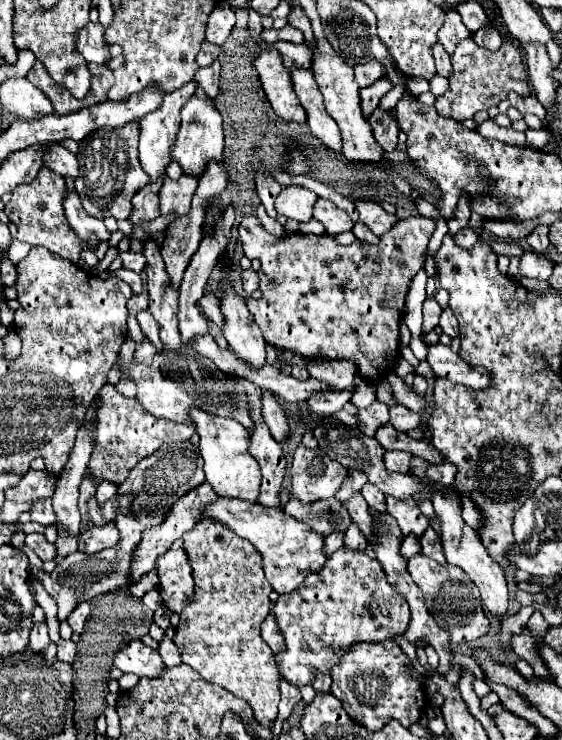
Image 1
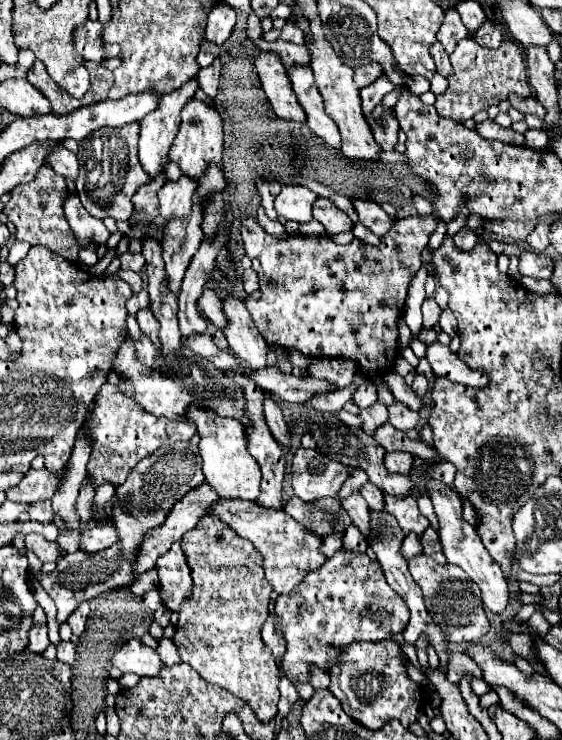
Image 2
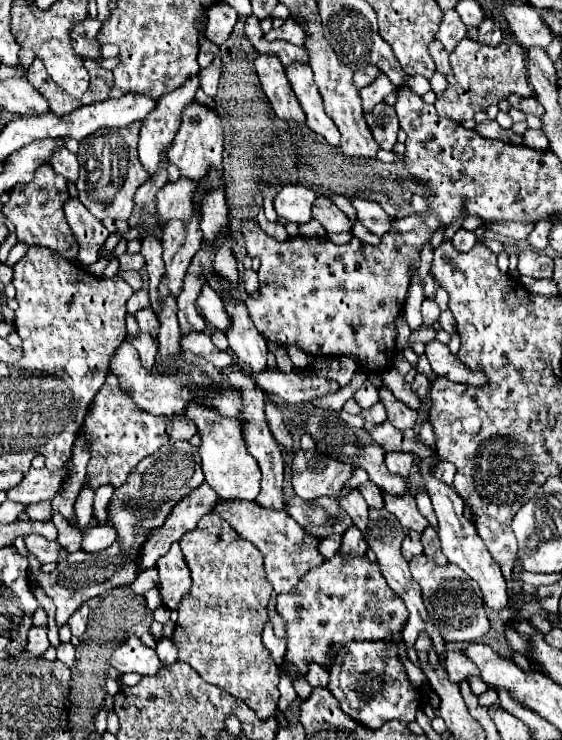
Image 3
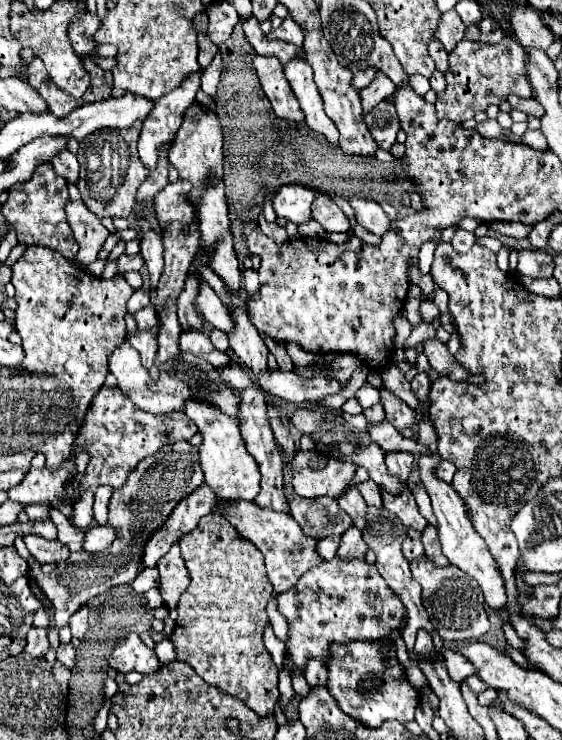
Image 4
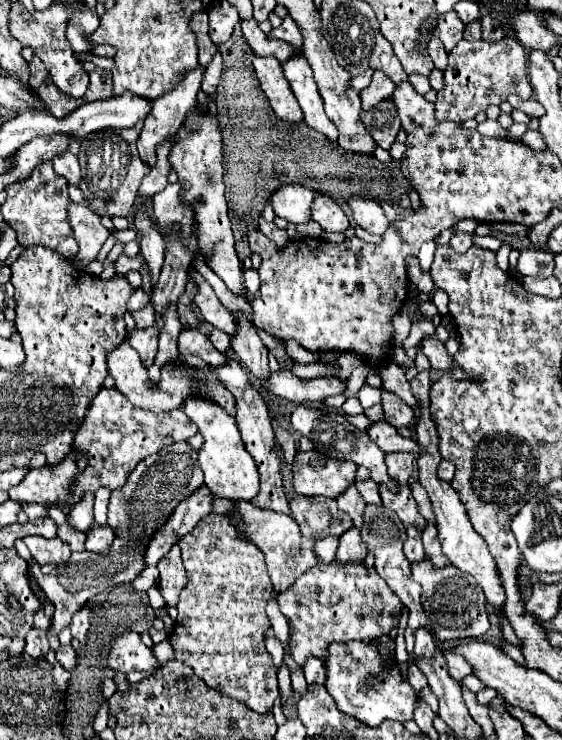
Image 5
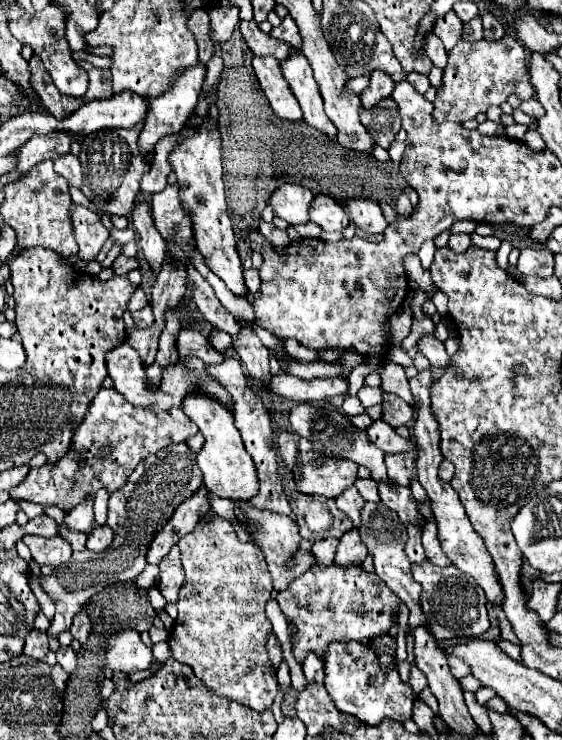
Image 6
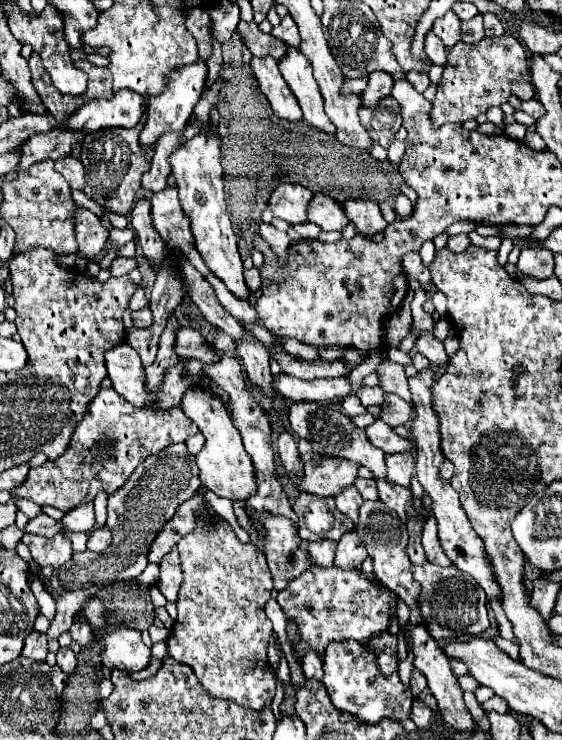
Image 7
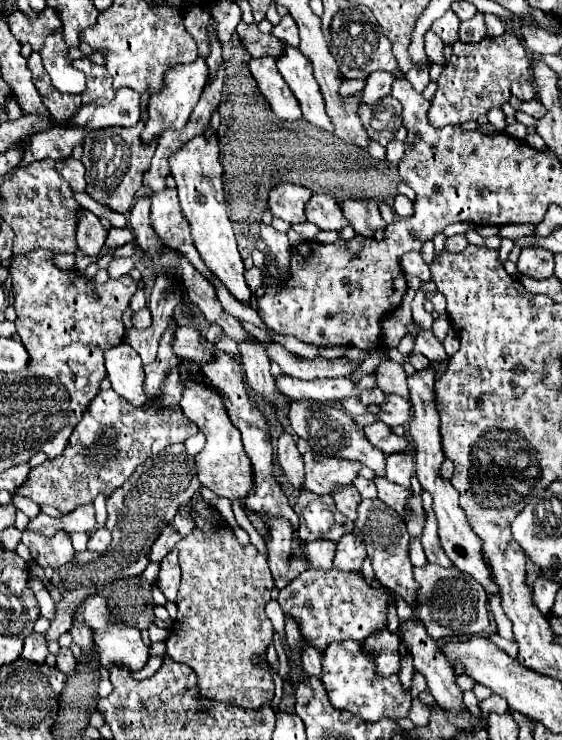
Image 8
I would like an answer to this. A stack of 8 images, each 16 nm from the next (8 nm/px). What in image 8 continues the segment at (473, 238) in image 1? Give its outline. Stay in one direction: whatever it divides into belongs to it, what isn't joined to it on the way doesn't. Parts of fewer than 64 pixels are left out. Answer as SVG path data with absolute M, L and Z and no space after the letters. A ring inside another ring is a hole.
M458 234L458 236L450 236L446 240L446 250L450 252L462 252L464 248L468 246L468 240L466 240L466 234Z

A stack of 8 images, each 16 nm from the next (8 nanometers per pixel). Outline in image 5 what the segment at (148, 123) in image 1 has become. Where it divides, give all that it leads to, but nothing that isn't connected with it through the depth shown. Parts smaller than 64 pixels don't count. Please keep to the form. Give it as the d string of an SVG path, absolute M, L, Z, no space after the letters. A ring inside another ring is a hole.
M202 68L188 72L184 76L184 80L172 92L166 92L164 96L152 100L152 110L146 116L144 128L142 128L140 138L138 138L138 152L140 152L142 162L148 168L154 168L154 164L156 164L156 148L162 142L166 142L166 140L170 140L170 138L176 136L176 132L180 130L180 124L184 122L184 116L188 114L188 108L192 108L192 104L196 104L196 94L200 92L200 84L202 84L202 74L204 74Z

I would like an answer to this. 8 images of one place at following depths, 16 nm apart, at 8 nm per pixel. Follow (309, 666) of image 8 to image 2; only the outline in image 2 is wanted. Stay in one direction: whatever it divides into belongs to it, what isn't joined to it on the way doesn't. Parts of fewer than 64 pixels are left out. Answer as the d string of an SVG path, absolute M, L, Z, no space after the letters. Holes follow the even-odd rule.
M314 668L314 676L312 676L310 684L312 684L316 690L328 690L328 686L330 686L330 676L324 674L322 670L316 670L316 668Z

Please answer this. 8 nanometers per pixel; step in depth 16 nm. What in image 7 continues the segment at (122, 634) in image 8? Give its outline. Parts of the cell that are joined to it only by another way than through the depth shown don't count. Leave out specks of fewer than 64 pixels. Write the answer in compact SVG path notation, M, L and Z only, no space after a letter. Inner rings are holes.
M98 598L88 600L88 604L82 608L82 614L88 618L90 626L96 630L96 638L100 640L104 666L124 672L148 668L152 654L150 648L142 642L140 632L124 626L110 626L104 618L104 612L106 608Z

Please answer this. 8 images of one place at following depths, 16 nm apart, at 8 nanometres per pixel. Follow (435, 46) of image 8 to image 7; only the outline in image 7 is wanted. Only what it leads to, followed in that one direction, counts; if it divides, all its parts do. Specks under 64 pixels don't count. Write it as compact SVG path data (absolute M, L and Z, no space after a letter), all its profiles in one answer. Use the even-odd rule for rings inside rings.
M428 32L426 34L426 46L424 46L424 50L426 50L426 56L434 62L434 64L438 64L438 66L446 66L446 52L444 52L444 44L440 44L440 38L434 34L434 32Z

